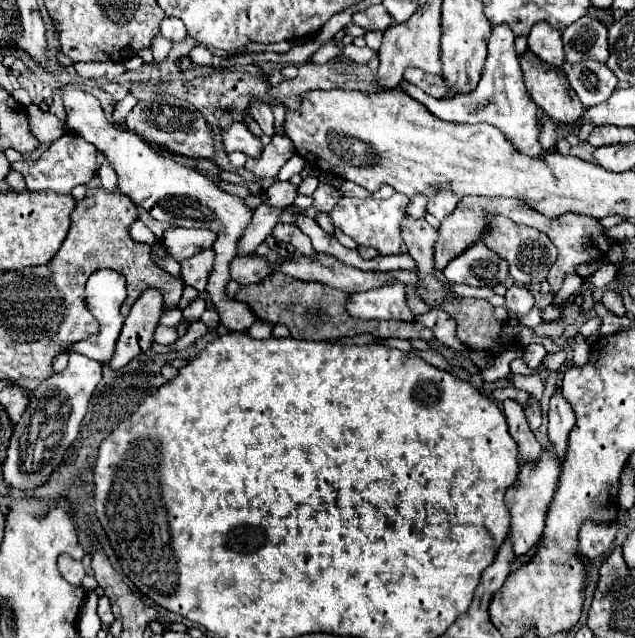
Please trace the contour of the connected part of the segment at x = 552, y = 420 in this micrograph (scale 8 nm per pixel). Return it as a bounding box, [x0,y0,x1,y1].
[547,389,575,459]

